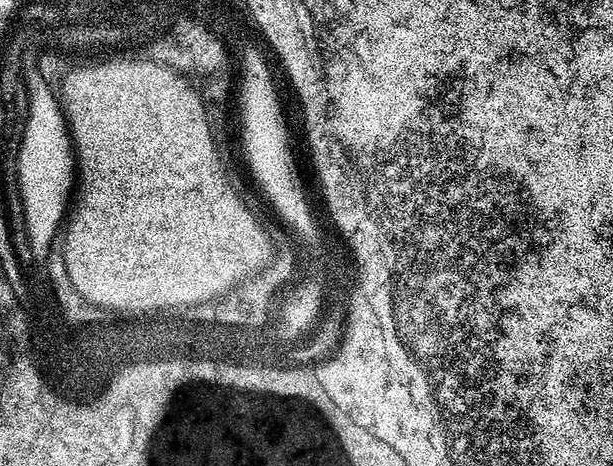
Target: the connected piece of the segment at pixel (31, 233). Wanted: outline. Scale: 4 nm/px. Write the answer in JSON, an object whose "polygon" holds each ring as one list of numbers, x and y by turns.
{"polygon":[[30,69,24,75,25,86,29,90,29,115,27,116,25,131,21,138,17,169,18,195,22,198,23,220,25,221,24,241,29,242,29,254,35,261,44,263,54,253,53,241,58,241,63,230,63,223,67,218,67,211,71,206,71,199,75,194,75,179,78,177,77,159,75,147,65,138,65,125,67,116,59,115,54,106,53,98,49,90,46,90,47,82,42,79,39,72]]}

